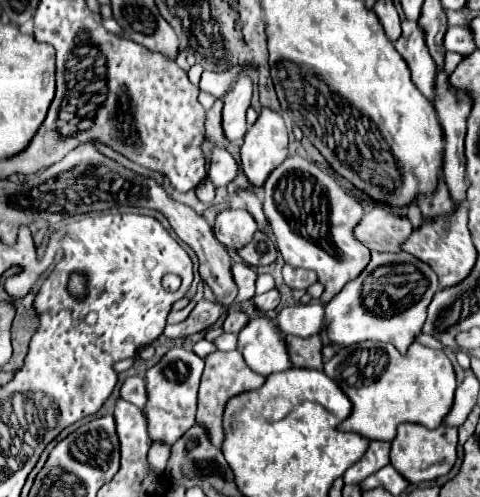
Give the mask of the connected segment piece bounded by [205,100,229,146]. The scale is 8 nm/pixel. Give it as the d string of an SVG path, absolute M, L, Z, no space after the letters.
M215 100L215 104L205 112L205 132L207 132L207 138L217 142L217 144L229 144L221 132L221 108L223 108L223 102L221 100Z

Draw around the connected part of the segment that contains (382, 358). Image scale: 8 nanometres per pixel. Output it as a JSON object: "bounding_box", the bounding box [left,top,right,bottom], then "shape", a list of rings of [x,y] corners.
{"bounding_box":[325,342,457,440],"shape":[[[361,342],[337,350],[337,354],[325,362],[325,374],[341,386],[341,390],[353,402],[351,416],[341,424],[343,432],[357,432],[369,440],[393,440],[397,426],[403,422],[417,422],[427,428],[437,428],[443,424],[445,416],[453,406],[453,394],[457,388],[457,378],[451,360],[443,350],[423,346],[415,342],[409,346],[407,354],[401,356],[393,344],[385,342]]]}

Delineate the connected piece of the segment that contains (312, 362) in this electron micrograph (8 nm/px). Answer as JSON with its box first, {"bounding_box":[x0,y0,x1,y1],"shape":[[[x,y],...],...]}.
{"bounding_box":[285,336,323,370],"shape":[[[285,336],[285,338],[287,338],[293,366],[323,370],[323,356],[321,356],[323,340],[321,340],[321,336],[311,336],[311,338]]]}

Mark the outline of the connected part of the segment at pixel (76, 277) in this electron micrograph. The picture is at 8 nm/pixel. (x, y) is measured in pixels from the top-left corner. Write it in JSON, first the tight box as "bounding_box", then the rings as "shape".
{"bounding_box":[69,272,87,298],"shape":[[[75,272],[75,274],[71,276],[71,280],[69,280],[69,292],[71,292],[75,298],[77,298],[77,296],[79,296],[79,298],[85,298],[85,296],[87,296],[87,294],[85,294],[85,292],[87,292],[85,286],[87,286],[85,276],[81,276],[81,274]]]}

